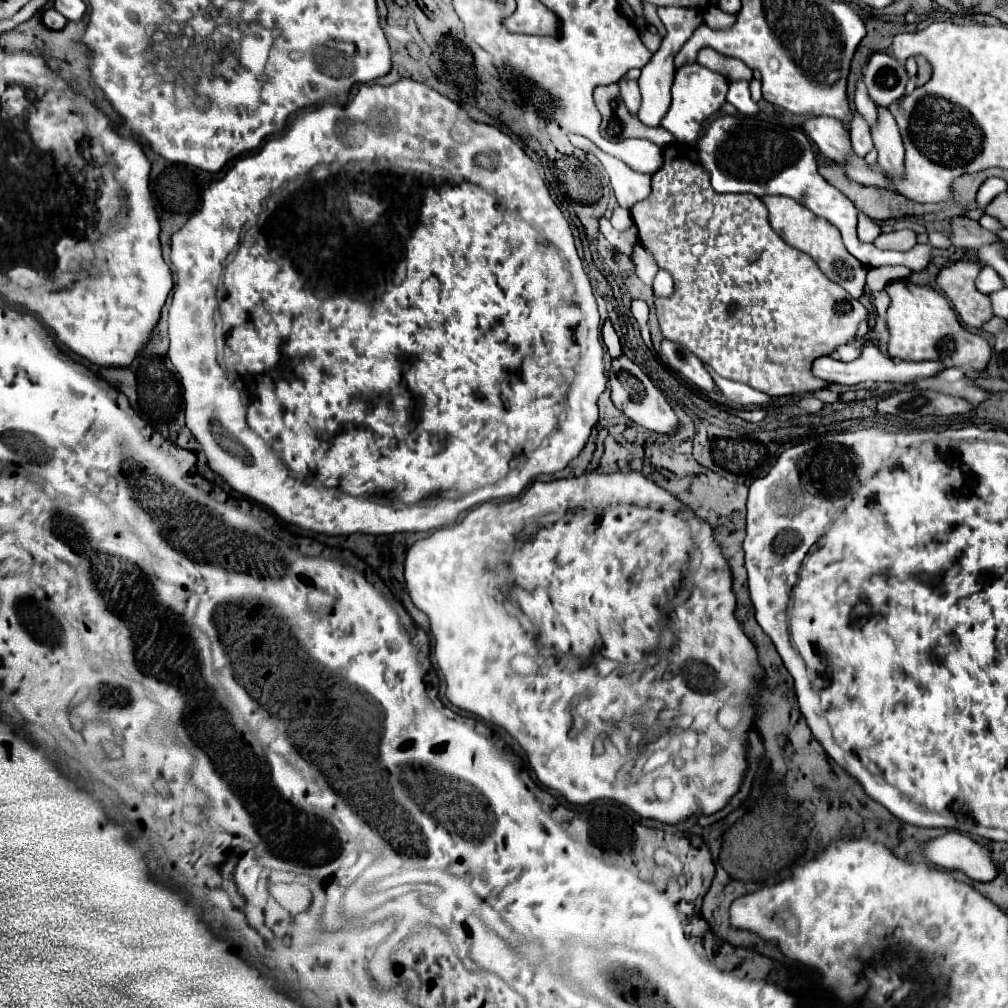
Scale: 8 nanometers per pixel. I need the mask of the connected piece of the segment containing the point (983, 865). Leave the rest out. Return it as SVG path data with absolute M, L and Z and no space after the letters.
M948 832L942 838L928 842L926 856L932 864L944 870L962 870L978 882L992 882L998 876L998 866L990 848L958 832Z

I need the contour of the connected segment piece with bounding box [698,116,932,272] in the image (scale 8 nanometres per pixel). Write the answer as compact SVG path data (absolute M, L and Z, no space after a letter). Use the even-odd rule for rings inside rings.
M720 116L716 118L706 134L698 140L698 156L704 170L710 174L712 188L720 194L750 192L754 196L780 194L796 200L798 204L812 210L818 218L834 224L844 240L846 250L860 260L866 268L878 266L906 266L912 272L924 270L932 262L932 244L916 244L906 252L878 250L872 244L862 244L856 236L854 204L834 186L830 186L816 168L816 156L810 140L800 128L774 126L770 122L750 116Z

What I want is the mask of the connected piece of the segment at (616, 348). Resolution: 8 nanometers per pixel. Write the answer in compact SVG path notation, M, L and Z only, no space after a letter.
M610 322L604 324L604 328L602 328L602 338L604 338L604 344L606 344L606 348L608 348L608 354L610 354L612 358L620 358L620 354L622 354L620 340L618 340L618 334L614 332L614 328L612 328Z

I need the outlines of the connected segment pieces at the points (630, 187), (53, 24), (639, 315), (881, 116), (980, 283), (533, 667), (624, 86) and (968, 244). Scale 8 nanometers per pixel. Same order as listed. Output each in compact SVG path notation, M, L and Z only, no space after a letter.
M598 152L598 158L600 158L600 162L610 178L616 200L622 208L630 210L630 206L634 206L634 202L642 202L650 196L652 174L636 172L626 162L622 162L614 156L608 156L604 152Z
M54 8L44 10L44 14L42 14L42 22L44 22L50 30L62 30L62 28L68 24L68 20L66 20L60 12L56 12Z
M632 300L632 308L630 310L632 310L632 316L636 318L636 322L640 326L640 334L644 338L646 346L650 348L652 342L650 342L650 330L648 330L648 312L650 312L648 304L644 300Z
M878 108L878 124L872 130L874 146L878 150L878 164L888 178L902 178L904 174L904 146L898 126L888 108Z
M988 266L980 270L980 274L978 274L978 278L976 278L976 286L978 286L978 290L980 290L982 294L990 294L990 292L996 292L996 290L1004 288L1002 280L998 278L998 274L996 274L992 268L988 268Z
M521 655L514 656L512 662L510 662L512 670L522 674L522 676L532 676L532 674L538 674L538 664L534 663L534 660L521 660Z
M620 80L620 94L622 100L626 102L626 108L630 108L630 114L636 114L640 108L640 90L638 90L638 82L636 80Z
M954 216L950 220L948 234L952 238L954 248L968 248L968 250L996 240L996 236L990 230L984 230L978 222L962 218L962 216Z

